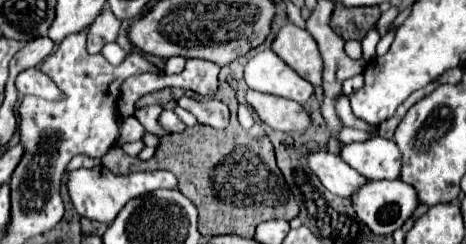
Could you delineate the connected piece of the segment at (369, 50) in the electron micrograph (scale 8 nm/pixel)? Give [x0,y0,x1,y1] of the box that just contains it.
[362,28,381,62]

